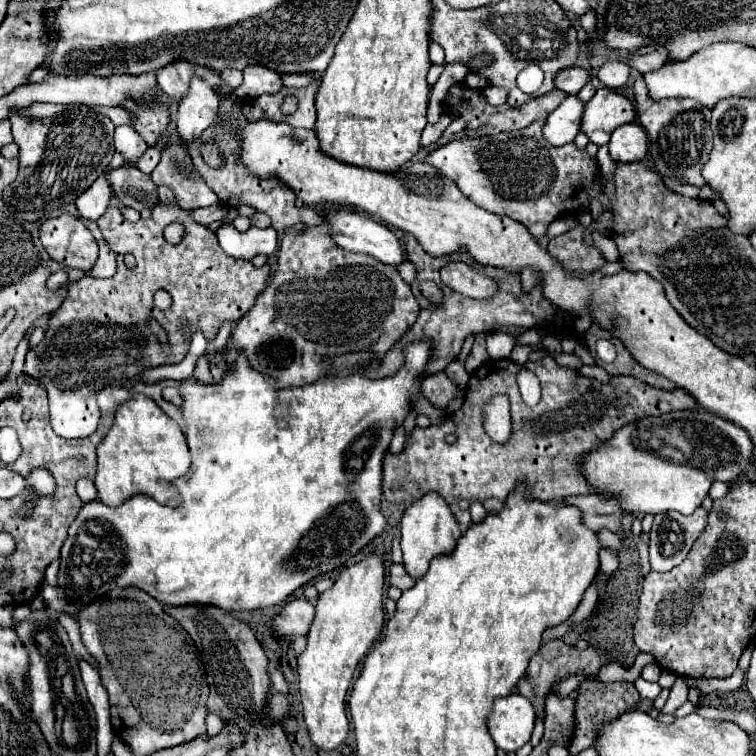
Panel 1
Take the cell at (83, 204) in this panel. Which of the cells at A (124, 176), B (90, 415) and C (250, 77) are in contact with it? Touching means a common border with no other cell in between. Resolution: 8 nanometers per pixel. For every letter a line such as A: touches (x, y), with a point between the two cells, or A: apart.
A: touches (108, 181)
B: touches (103, 212)
C: apart

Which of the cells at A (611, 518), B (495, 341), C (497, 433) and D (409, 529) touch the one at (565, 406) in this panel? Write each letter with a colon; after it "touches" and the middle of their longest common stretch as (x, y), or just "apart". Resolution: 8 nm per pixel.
A: touches (576, 495)
B: touches (499, 358)
C: touches (510, 418)
D: touches (428, 493)

